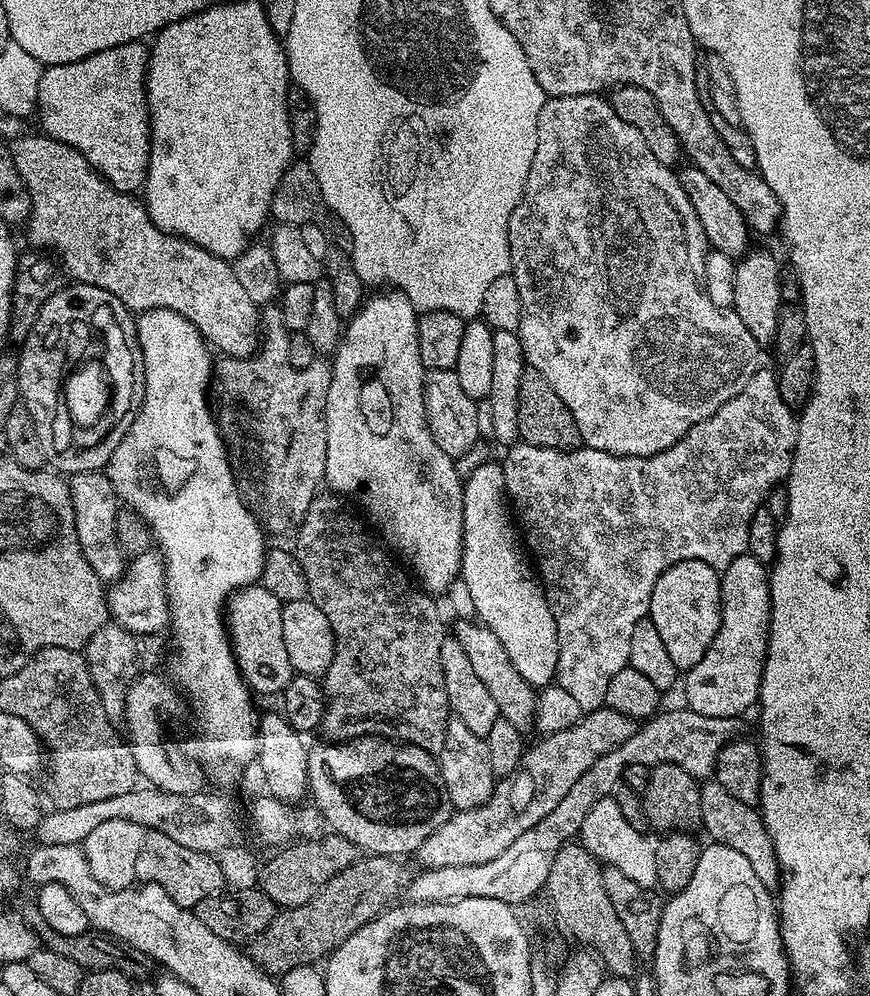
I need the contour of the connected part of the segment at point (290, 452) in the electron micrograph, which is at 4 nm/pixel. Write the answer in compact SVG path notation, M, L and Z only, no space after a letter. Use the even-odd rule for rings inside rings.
M269 304L261 311L262 341L254 356L247 358L224 358L214 368L214 392L220 395L224 407L225 420L222 420L223 435L229 445L244 448L240 452L240 464L244 467L238 476L238 487L248 505L256 513L257 520L269 533L295 533L304 520L310 502L318 495L326 470L326 394L330 394L332 369L323 359L316 358L305 368L295 368L290 362L292 333L283 321L279 305ZM248 404L260 411L260 421L256 428L264 432L261 444L248 444L240 431L244 428L244 416Z

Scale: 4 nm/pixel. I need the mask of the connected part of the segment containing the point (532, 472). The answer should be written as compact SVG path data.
M761 366L742 386L742 390L726 406L722 406L713 416L698 422L674 446L665 452L653 456L615 456L602 450L594 450L581 446L571 450L562 448L539 448L533 444L517 442L507 449L508 457L502 460L504 477L506 478L505 492L508 494L510 507L522 529L522 540L527 551L534 557L535 567L544 586L544 595L554 614L554 622L558 626L558 666L556 667L555 683L564 687L581 706L584 714L595 712L605 707L606 690L610 686L610 678L618 674L618 670L628 667L630 658L630 634L634 634L634 626L648 616L650 594L654 594L654 582L662 578L670 566L687 560L701 560L714 569L723 570L734 562L734 558L745 555L750 538L750 522L754 514L767 501L773 488L783 485L788 479L788 471L792 465L792 452L796 448L797 413L786 402L782 402L782 394L778 390L777 373Z

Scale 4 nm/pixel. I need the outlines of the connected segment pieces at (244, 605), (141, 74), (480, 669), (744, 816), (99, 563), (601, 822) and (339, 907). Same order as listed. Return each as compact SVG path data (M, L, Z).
M259 582L233 592L226 605L226 627L230 633L232 652L236 655L236 664L244 675L244 681L253 693L279 697L294 675L290 657L286 654L286 642L282 638L283 609L282 601L274 598L274 594L270 594L270 590L266 590Z
M143 43L123 44L90 58L82 58L69 64L49 64L38 82L38 117L45 133L54 140L68 144L95 172L109 180L119 192L136 194L143 189L148 173L152 127L148 124L148 99L144 93L148 83L149 49Z
M457 619L455 623L455 638L462 646L462 650L466 650L466 658L470 658L470 666L474 666L474 674L478 674L486 690L490 690L501 717L516 726L523 734L533 731L536 720L537 689L533 688L530 682L526 682L526 678L518 674L518 670L514 670L514 662L510 662L510 654L506 654L502 642L498 642L498 634L494 634L494 630L490 630L475 619Z
M714 778L700 784L700 823L703 831L708 831L708 840L730 846L730 850L738 850L750 862L754 874L758 874L758 882L762 882L770 890L775 889L782 879L782 869L774 842L764 825L759 811L751 804L743 804L726 786L722 786Z
M107 471L74 472L67 477L70 502L74 506L74 530L78 530L78 546L86 554L94 574L105 582L115 582L124 575L126 557L118 546L116 537L116 515L122 507L116 487L110 482Z
M605 798L596 803L590 814L586 814L586 822L582 822L578 840L601 865L622 870L622 874L627 874L633 882L638 882L638 886L655 889L658 878L658 866L654 863L656 846L651 839L648 841L648 838L645 833L634 830L630 822L626 822L622 810L618 810L615 798Z
M365 855L330 878L324 889L305 905L277 911L274 922L252 937L246 948L248 956L273 978L283 977L285 972L295 968L315 965L315 960L323 961L337 944L385 911L395 901L392 900L395 896L403 897L413 875L414 869L403 859Z

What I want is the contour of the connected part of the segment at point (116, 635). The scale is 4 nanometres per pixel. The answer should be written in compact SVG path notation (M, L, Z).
M109 622L100 627L87 643L84 649L85 660L95 689L102 700L102 708L113 723L119 723L124 717L125 698L129 686L140 676L155 671L160 666L158 664L163 654L164 657L166 654L166 644L164 652L164 644L160 639L162 638L158 634L134 634L114 622Z

